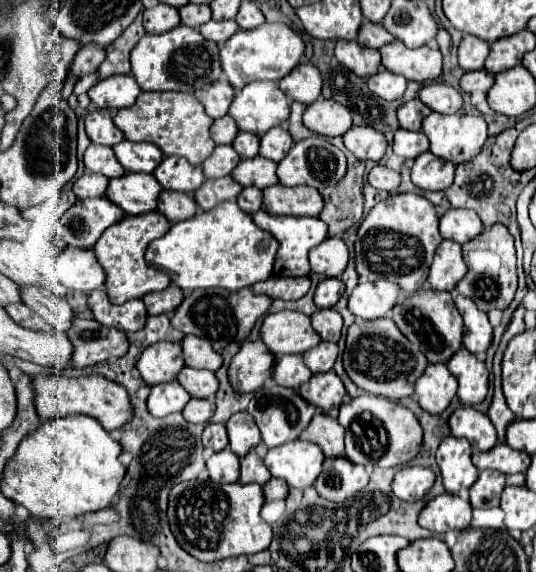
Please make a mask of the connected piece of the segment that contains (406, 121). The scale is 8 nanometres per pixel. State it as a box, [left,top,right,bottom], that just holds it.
[397,99,431,131]

